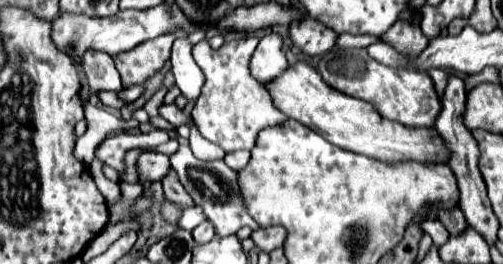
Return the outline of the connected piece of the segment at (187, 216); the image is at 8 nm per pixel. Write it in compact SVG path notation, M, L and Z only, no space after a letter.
M195 208L195 210L191 210L191 212L185 212L185 214L183 214L183 218L179 220L179 226L181 226L181 228L187 228L187 230L193 230L199 222L201 222L201 220L199 220L197 208Z

